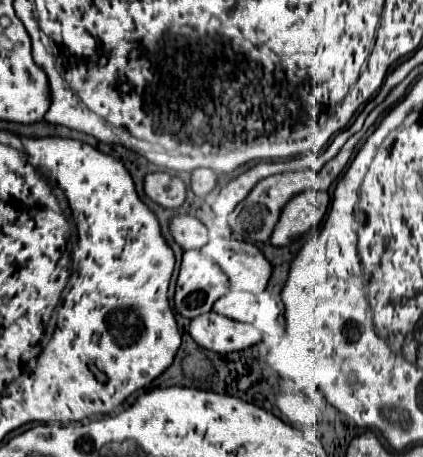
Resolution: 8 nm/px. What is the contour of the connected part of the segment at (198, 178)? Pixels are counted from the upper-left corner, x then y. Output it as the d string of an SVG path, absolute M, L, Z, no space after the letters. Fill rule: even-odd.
M199 168L191 174L191 190L197 196L207 196L217 186L217 174L209 168Z

